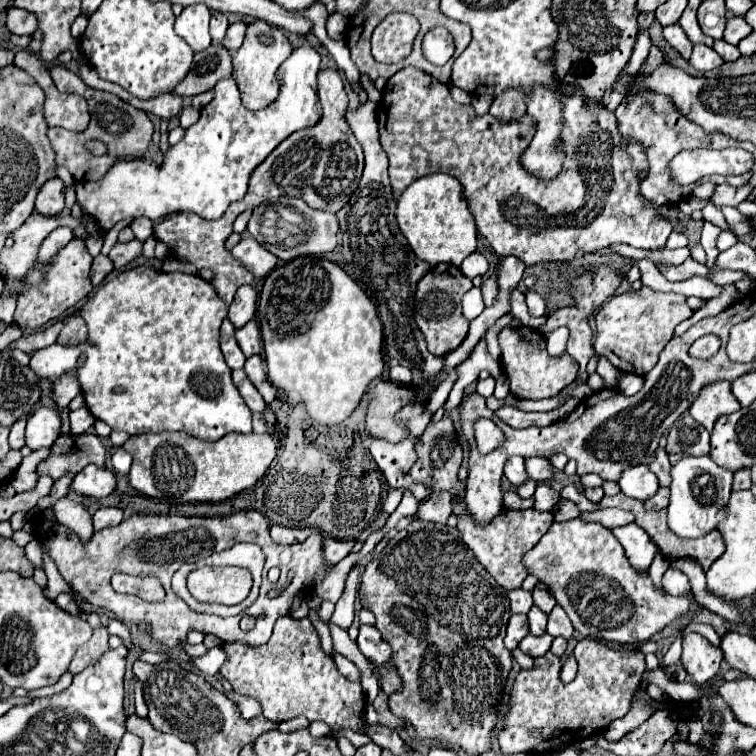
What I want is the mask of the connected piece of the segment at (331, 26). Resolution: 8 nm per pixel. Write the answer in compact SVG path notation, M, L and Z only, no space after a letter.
M335 12L327 20L327 36L333 40L341 40L341 38L345 38L347 26L349 26L347 18L343 18L343 16L339 16L339 12Z

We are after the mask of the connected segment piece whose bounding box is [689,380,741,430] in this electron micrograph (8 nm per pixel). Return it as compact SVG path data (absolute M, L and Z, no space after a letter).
M717 380L701 388L701 392L693 398L689 406L689 414L707 430L713 430L713 424L717 422L719 416L731 414L739 408L741 404L733 396L731 384L727 380Z

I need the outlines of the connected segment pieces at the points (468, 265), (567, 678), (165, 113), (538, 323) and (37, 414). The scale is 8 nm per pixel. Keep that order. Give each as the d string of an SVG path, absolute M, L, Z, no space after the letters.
M481 252L469 254L469 256L463 260L463 264L461 264L461 272L463 272L465 276L469 276L469 278L483 276L483 274L487 274L488 270L489 263L487 258L485 258Z
M574 655L567 657L561 670L561 680L565 683L571 682L577 675L578 664Z
M161 94L161 96L155 96L155 98L149 98L149 100L137 100L135 96L125 96L125 102L133 104L135 108L141 108L149 114L155 114L159 118L173 118L181 112L181 104L183 104L183 98L181 96L175 96L175 94Z
M517 288L511 292L511 314L518 318L522 325L529 326L531 328L539 328L543 326L547 319L545 316L539 318L531 317L527 310L527 305L525 301L525 295L522 294Z
M47 406L37 408L27 420L27 430L25 430L27 446L31 450L49 448L57 440L61 432L61 424L63 422L57 408L47 408Z

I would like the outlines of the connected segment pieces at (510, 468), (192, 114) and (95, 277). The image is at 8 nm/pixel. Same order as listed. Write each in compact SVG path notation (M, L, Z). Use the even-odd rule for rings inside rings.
M513 456L505 462L505 478L513 484L513 486L519 486L527 480L527 472L525 472L525 466L523 466L523 458L521 456Z
M187 106L187 108L183 108L179 120L181 120L181 128L187 130L191 124L195 124L199 120L199 110L193 106Z
M99 254L99 256L93 260L93 266L91 266L91 282L93 282L93 286L97 288L111 270L113 270L113 262L111 262L107 256Z

